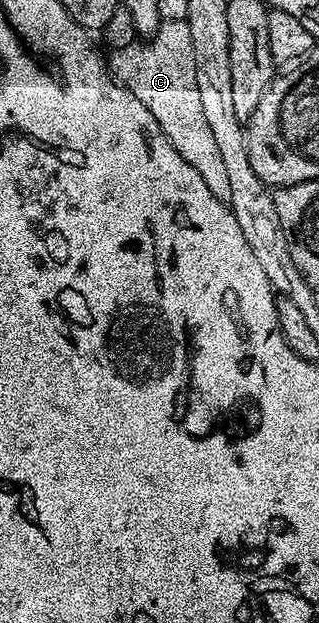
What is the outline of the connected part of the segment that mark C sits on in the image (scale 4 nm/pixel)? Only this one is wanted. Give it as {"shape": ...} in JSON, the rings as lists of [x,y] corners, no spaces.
{"shape":[[[163,21],[152,38],[112,50],[107,62],[108,72],[152,112],[166,138],[180,151],[181,157],[196,168],[201,179],[208,184],[209,191],[229,202],[230,182],[226,166],[218,153],[217,142],[206,122],[201,95],[198,94],[193,37],[187,21]]]}

